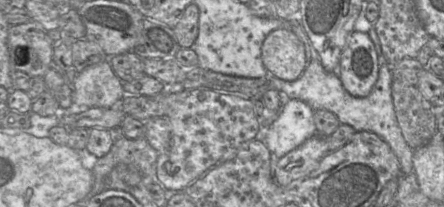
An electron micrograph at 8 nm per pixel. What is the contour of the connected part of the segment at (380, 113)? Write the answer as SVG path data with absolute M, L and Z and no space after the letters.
M374 25L368 35L375 46L380 69L378 79L367 97L351 96L343 87L337 72L327 72L323 68L320 59L312 58L306 65L302 75L295 81L285 81L271 75L269 80L273 89L285 93L289 99L301 100L314 111L330 111L336 115L340 124L350 125L356 132L368 131L377 134L391 147L399 160L401 175L406 176L413 171L414 150L406 143L395 115L390 65L388 65L386 58L382 54Z

